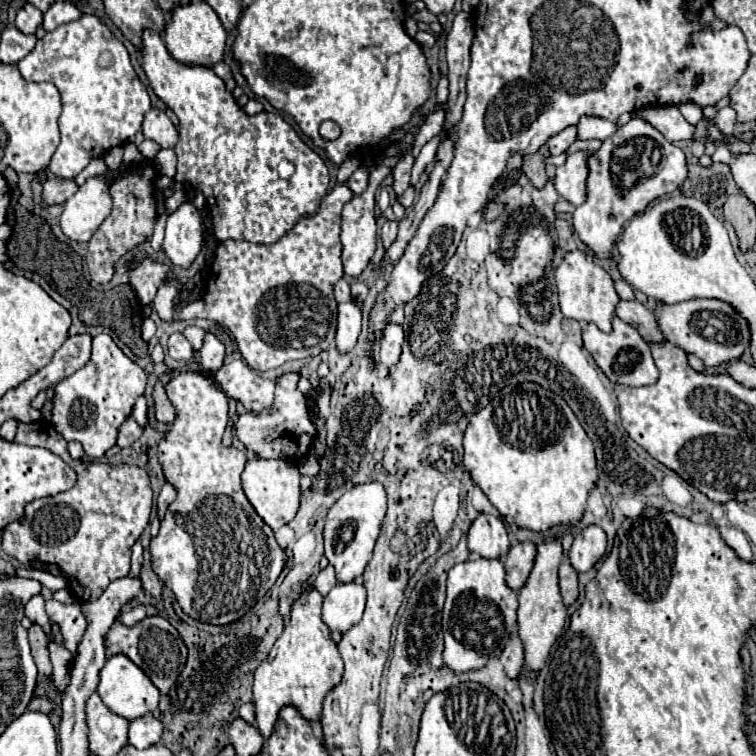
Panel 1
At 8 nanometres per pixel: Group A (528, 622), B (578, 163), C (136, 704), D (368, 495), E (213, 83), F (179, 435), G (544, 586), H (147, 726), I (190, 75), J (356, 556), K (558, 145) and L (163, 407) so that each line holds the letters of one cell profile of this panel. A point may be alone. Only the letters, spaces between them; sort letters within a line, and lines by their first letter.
A G
B
C
D J
E I
F
H
K
L

